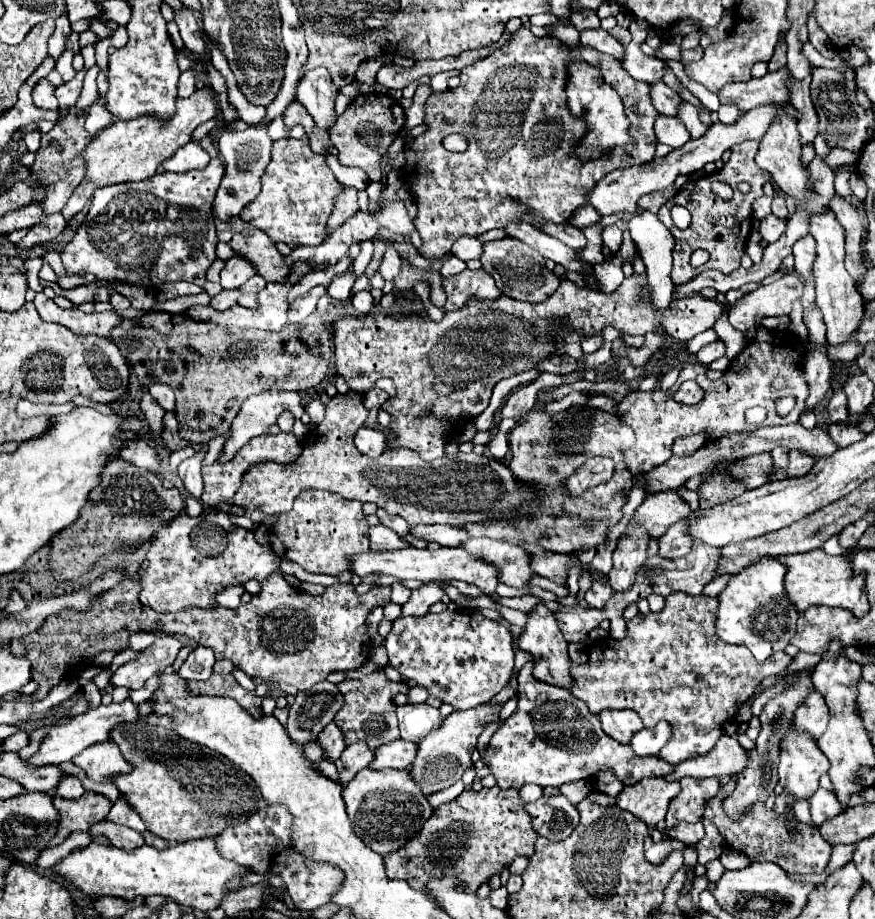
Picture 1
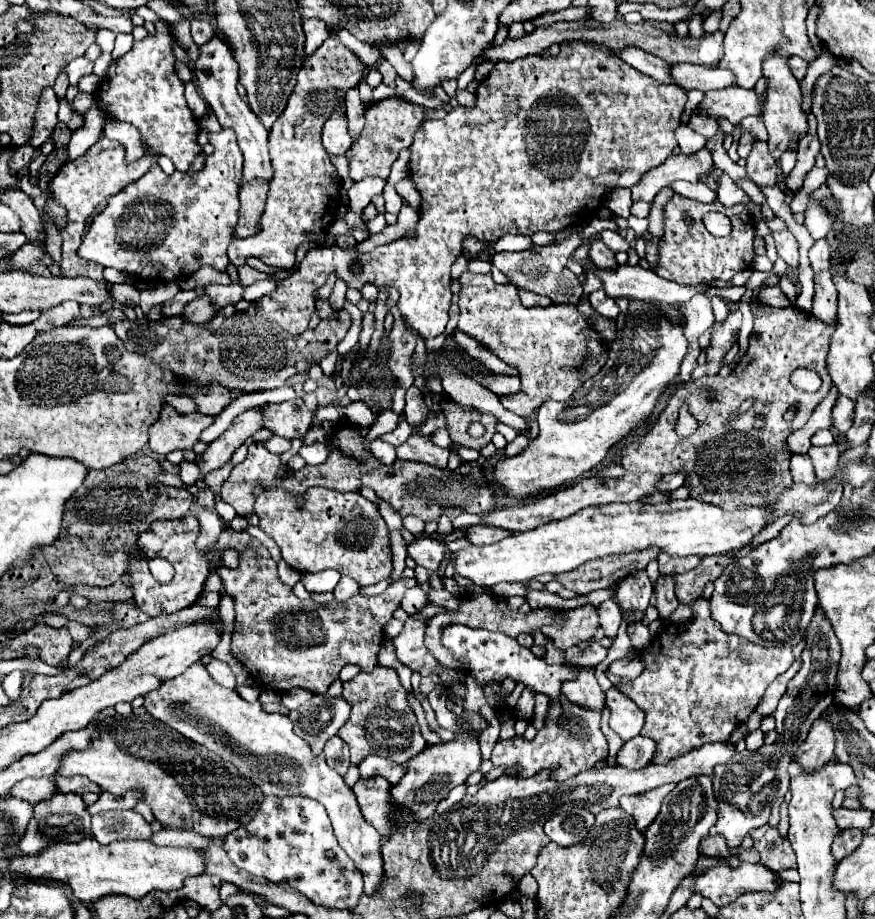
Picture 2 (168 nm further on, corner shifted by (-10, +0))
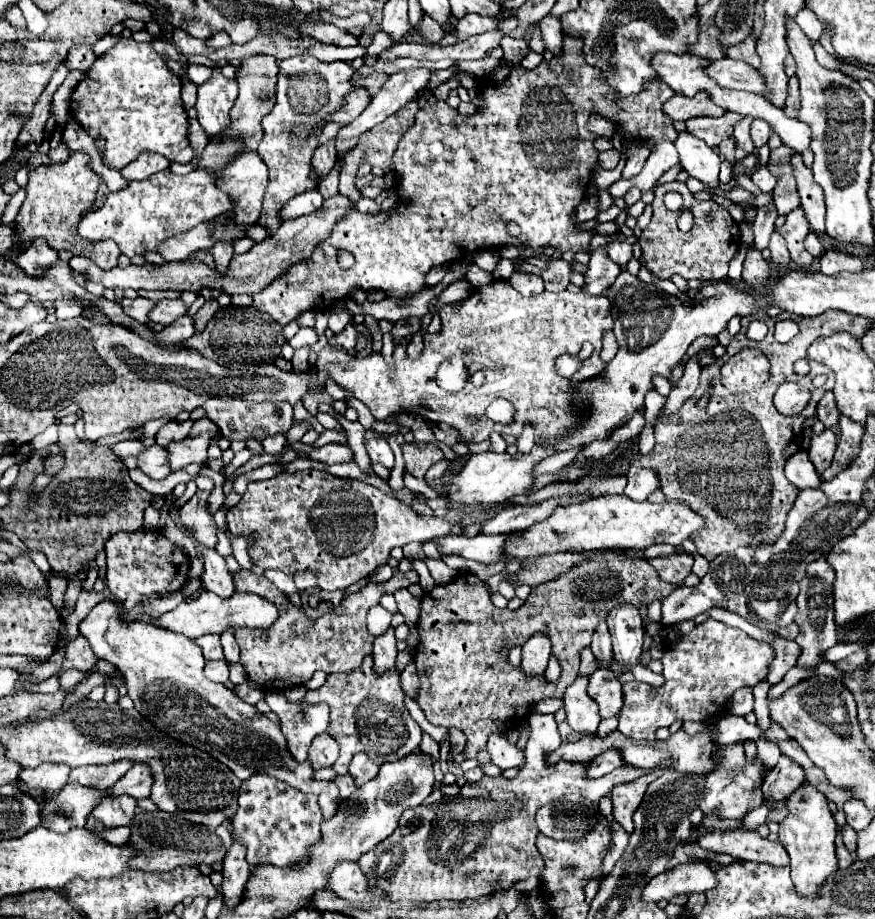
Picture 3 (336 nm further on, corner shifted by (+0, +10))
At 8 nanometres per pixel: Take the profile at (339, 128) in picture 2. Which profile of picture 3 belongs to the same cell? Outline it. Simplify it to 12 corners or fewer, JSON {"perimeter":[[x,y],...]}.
{"perimeter":[[334,142],[316,148],[312,170],[326,178],[336,162]]}

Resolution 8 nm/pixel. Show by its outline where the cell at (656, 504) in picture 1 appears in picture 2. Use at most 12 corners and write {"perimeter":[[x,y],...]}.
{"perimeter":[[660,548],[584,562],[560,574],[564,588],[588,594],[646,568]]}

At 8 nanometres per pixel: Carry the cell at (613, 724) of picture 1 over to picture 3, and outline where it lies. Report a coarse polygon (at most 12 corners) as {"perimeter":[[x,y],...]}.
{"perimeter":[[600,668],[590,676],[588,694],[602,718],[624,704],[618,674]]}

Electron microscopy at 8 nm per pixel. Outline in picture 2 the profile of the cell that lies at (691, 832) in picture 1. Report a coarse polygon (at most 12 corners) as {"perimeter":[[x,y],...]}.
{"perimeter":[[706,836],[700,842],[704,856],[732,856],[722,836]]}

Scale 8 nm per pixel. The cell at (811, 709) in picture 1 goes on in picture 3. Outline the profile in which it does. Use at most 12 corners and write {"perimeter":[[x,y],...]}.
{"perimeter":[[782,756],[762,782],[768,802],[788,798],[804,782],[798,762]]}

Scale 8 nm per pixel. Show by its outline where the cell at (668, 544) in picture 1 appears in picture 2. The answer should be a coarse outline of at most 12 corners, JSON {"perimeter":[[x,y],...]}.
{"perimeter":[[660,552],[660,574],[682,574],[696,568],[700,558],[666,556]]}

